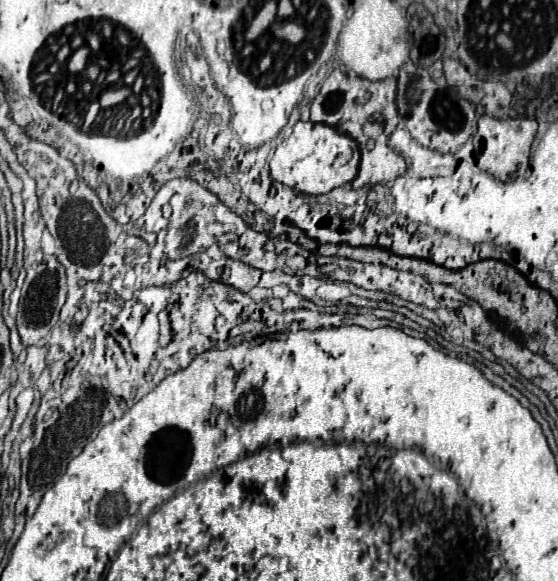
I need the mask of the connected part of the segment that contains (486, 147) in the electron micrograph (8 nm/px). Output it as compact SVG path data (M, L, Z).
M482 116L478 120L478 130L474 134L474 154L476 162L482 170L490 172L494 178L506 182L510 178L516 178L524 174L528 168L528 156L530 156L530 146L536 136L536 122L534 120L498 120L492 116Z

